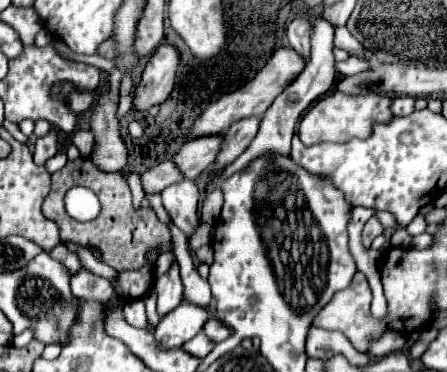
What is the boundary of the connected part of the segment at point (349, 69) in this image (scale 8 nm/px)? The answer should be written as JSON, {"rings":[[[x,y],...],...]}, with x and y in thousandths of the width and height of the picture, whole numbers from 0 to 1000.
{"rings":[[[783,153],[779,164],[765,164],[765,169],[752,169],[752,191],[765,196],[765,202],[796,202],[796,196],[810,196],[814,185],[828,185],[832,169],[828,164],[814,164],[814,159],[796,159],[796,153]]]}

